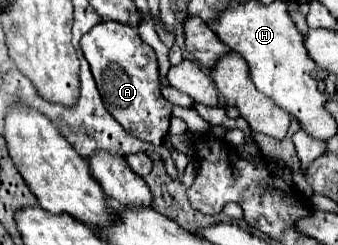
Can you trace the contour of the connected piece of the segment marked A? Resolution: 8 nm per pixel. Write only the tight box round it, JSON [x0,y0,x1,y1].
[80,21,172,145]

